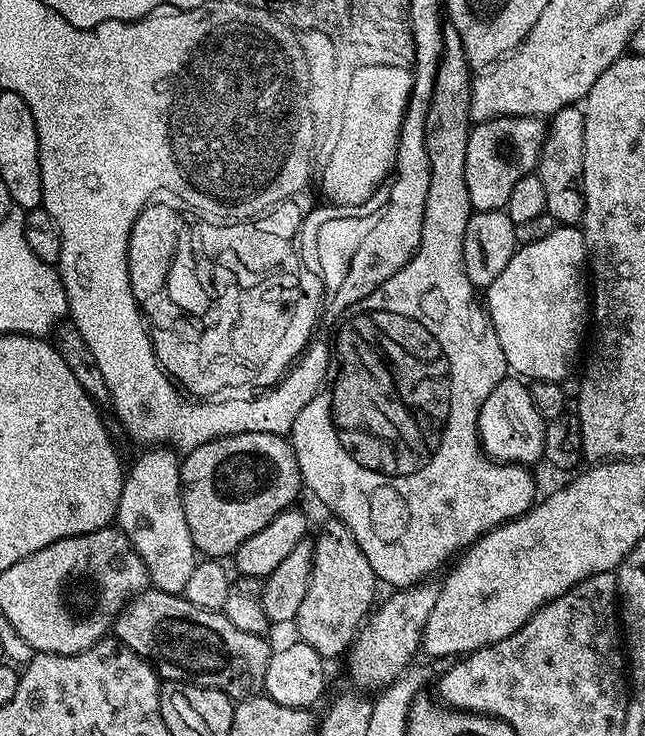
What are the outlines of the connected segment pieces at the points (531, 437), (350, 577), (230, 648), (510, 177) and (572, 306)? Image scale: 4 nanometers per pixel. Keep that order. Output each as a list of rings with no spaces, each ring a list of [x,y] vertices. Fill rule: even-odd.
[[[505,378],[490,390],[490,398],[482,402],[476,431],[480,434],[480,447],[489,460],[497,464],[533,466],[544,460],[544,429],[546,421],[534,406],[531,387],[523,379]]]
[[[328,518],[320,528],[320,533],[314,536],[314,558],[312,559],[312,577],[310,587],[306,589],[306,598],[302,598],[302,606],[298,606],[298,614],[294,627],[299,639],[306,646],[314,646],[318,654],[325,658],[331,656],[343,657],[351,649],[356,633],[360,631],[377,603],[376,587],[378,581],[374,570],[370,570],[370,562],[366,562],[366,554],[362,554],[362,546],[354,542],[354,534],[338,518]]]
[[[155,590],[140,592],[121,608],[120,613],[116,615],[114,636],[120,643],[125,644],[127,648],[134,650],[134,654],[138,654],[142,659],[147,660],[156,669],[156,675],[160,677],[161,681],[182,680],[186,684],[200,684],[204,688],[222,690],[222,694],[226,694],[234,702],[245,700],[251,696],[259,696],[263,693],[264,683],[266,682],[266,666],[270,666],[270,658],[274,651],[273,645],[268,645],[267,639],[264,636],[246,634],[246,630],[238,630],[238,626],[234,626],[234,622],[230,622],[230,618],[226,618],[223,611],[211,612],[210,610],[202,610],[198,606],[194,606],[194,602],[184,599],[183,595],[175,592],[158,592]]]
[[[499,116],[479,121],[469,131],[466,142],[466,190],[470,190],[470,202],[475,211],[495,212],[507,205],[510,190],[514,190],[518,178],[535,173],[545,135],[545,121],[538,116]]]
[[[557,226],[547,238],[519,245],[506,270],[486,290],[494,334],[498,334],[502,354],[506,354],[509,369],[517,377],[532,382],[567,381],[580,356],[584,331],[590,328],[587,259],[583,231],[576,226]]]

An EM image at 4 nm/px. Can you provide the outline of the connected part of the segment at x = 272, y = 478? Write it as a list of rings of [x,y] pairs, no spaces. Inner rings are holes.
[[[261,432],[219,436],[187,453],[180,465],[180,486],[190,538],[194,538],[197,553],[208,558],[231,557],[246,538],[254,538],[262,526],[270,526],[278,514],[289,511],[302,493],[300,471],[291,443],[283,436]]]

